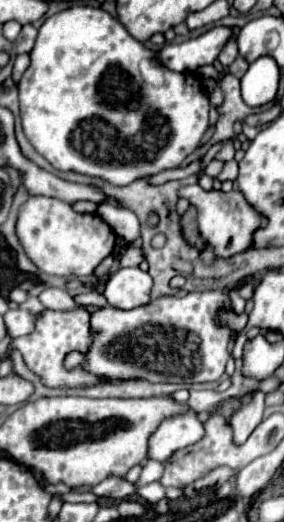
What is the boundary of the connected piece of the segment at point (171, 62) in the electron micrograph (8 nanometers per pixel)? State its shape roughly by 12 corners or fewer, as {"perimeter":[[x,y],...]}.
{"perimeter":[[213,27],[197,39],[169,43],[157,59],[171,71],[211,65],[233,27]]}

